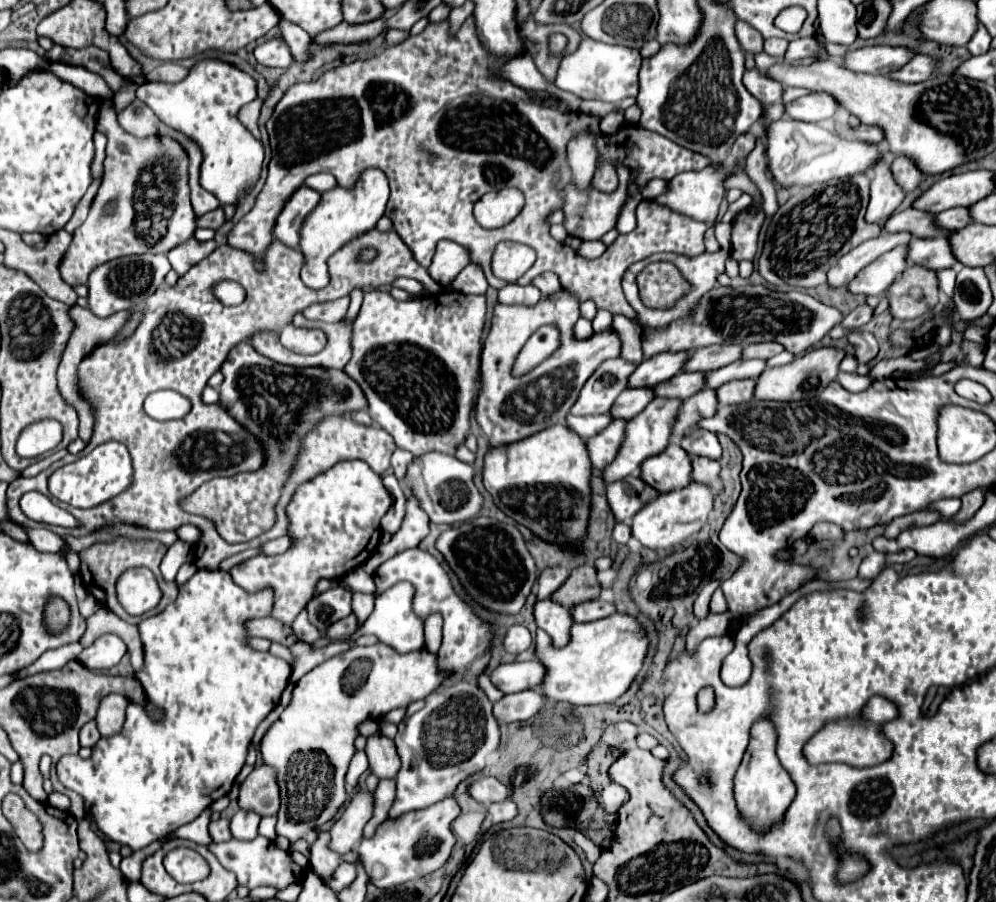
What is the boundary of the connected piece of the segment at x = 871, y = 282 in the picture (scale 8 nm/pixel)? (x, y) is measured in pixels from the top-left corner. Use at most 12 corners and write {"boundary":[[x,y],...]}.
{"boundary":[[906,246],[882,254],[846,288],[880,296],[908,264]]}

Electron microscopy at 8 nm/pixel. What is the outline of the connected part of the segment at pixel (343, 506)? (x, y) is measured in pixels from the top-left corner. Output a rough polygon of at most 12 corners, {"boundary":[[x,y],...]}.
{"boundary":[[338,462],[286,506],[292,546],[234,566],[284,626],[374,554],[392,498]]}

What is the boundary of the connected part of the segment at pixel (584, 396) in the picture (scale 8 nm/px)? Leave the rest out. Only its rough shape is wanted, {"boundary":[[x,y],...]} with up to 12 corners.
{"boundary":[[606,360],[570,414],[608,414],[636,364]]}

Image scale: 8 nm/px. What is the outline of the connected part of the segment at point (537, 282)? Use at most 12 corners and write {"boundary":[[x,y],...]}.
{"boundary":[[544,272],[532,280],[544,296],[560,290],[554,272]]}

